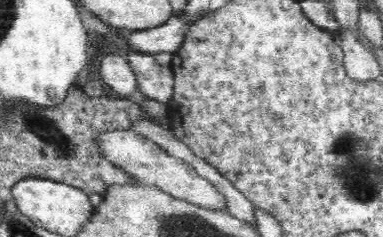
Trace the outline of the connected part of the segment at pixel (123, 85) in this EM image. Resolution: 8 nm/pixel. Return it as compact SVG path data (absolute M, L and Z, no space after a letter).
M109 53L101 59L100 74L105 85L111 87L113 93L126 98L138 90L136 76L132 73L132 67L128 64L126 56L117 53Z

